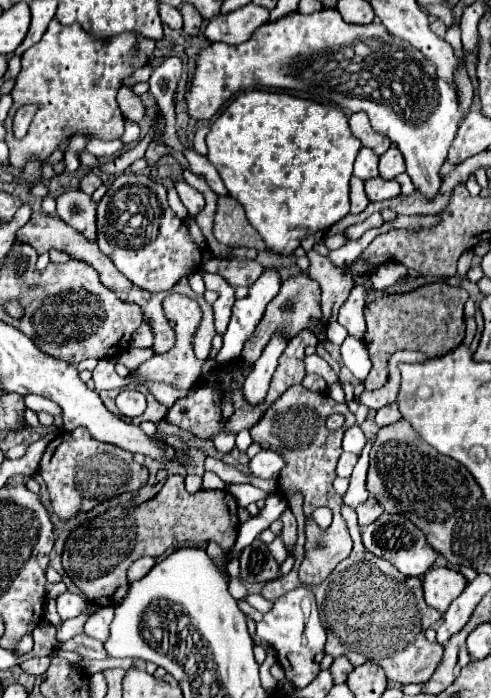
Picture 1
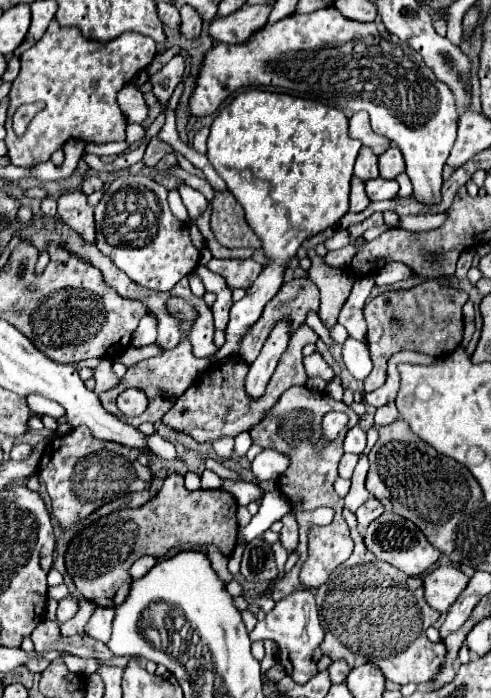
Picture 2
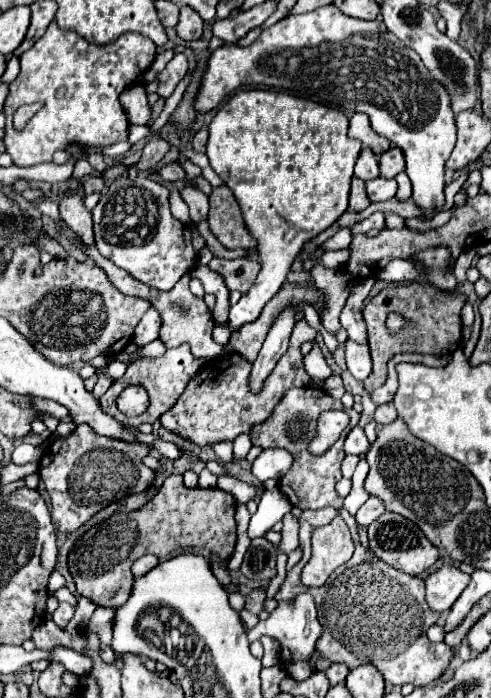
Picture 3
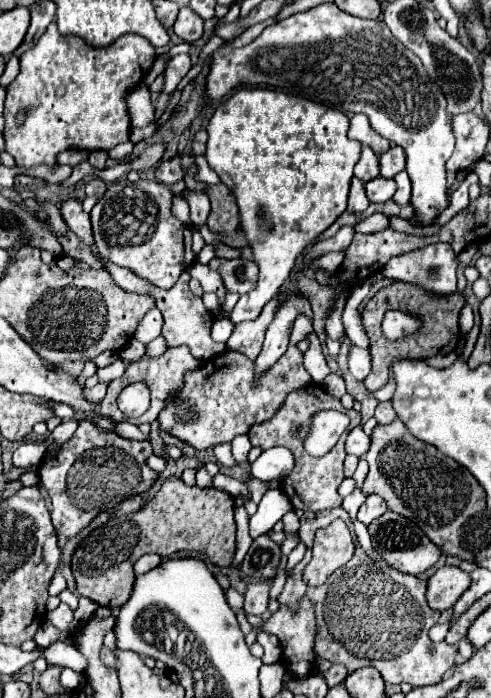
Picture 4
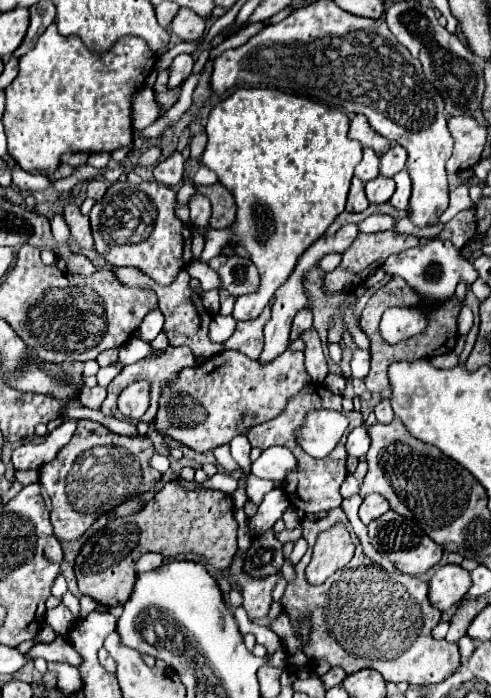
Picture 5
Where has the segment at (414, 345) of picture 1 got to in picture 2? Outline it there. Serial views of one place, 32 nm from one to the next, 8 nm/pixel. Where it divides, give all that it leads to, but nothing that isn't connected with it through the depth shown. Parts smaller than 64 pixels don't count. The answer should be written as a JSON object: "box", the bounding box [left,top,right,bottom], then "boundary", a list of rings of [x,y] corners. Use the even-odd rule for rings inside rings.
{"box":[364,280,468,392],"boundary":[[[436,280],[422,282],[410,290],[382,292],[380,296],[372,298],[364,308],[364,318],[368,324],[366,344],[370,348],[374,368],[364,380],[364,390],[372,392],[386,382],[386,362],[398,350],[416,350],[434,358],[444,358],[452,354],[462,342],[462,306],[466,300],[468,294],[464,290],[438,284]]]}

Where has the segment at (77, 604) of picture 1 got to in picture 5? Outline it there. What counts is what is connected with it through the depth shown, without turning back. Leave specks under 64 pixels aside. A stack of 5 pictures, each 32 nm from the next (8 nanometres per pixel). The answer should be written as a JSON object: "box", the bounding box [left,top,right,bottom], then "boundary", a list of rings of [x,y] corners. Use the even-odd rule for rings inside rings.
{"box":[46,604,72,636],"boundary":[[[60,604],[60,606],[56,606],[54,610],[48,610],[48,612],[46,612],[46,622],[48,622],[60,636],[64,636],[64,634],[68,632],[68,628],[72,626],[72,612],[70,612],[64,604]]]}

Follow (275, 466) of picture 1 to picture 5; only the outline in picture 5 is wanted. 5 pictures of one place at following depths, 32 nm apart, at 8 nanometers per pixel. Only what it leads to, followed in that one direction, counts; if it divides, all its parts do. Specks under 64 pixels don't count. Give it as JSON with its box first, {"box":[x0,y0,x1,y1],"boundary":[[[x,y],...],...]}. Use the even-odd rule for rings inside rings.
{"box":[252,446,296,480],"boundary":[[[272,446],[260,454],[256,462],[252,462],[252,474],[264,480],[284,480],[296,468],[294,454],[284,446]]]}

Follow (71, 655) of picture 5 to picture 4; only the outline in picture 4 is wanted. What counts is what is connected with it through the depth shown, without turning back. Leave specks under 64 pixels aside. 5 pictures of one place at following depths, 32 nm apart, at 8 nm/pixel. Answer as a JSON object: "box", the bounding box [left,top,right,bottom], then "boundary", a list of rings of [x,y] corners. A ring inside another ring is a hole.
{"box":[36,642,88,673],"boundary":[[[55,642],[48,648],[36,648],[48,664],[65,666],[82,673],[88,662],[86,658],[72,645]]]}

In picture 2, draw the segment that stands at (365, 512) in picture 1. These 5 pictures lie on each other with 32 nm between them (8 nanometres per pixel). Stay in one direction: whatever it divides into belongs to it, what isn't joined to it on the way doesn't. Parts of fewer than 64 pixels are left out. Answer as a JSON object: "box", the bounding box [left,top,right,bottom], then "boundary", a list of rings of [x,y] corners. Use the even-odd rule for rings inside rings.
{"box":[356,498,384,528],"boundary":[[[368,498],[358,510],[356,510],[356,516],[358,516],[358,524],[362,526],[362,528],[366,528],[370,522],[374,522],[380,514],[384,512],[384,506],[376,500],[376,498]]]}

